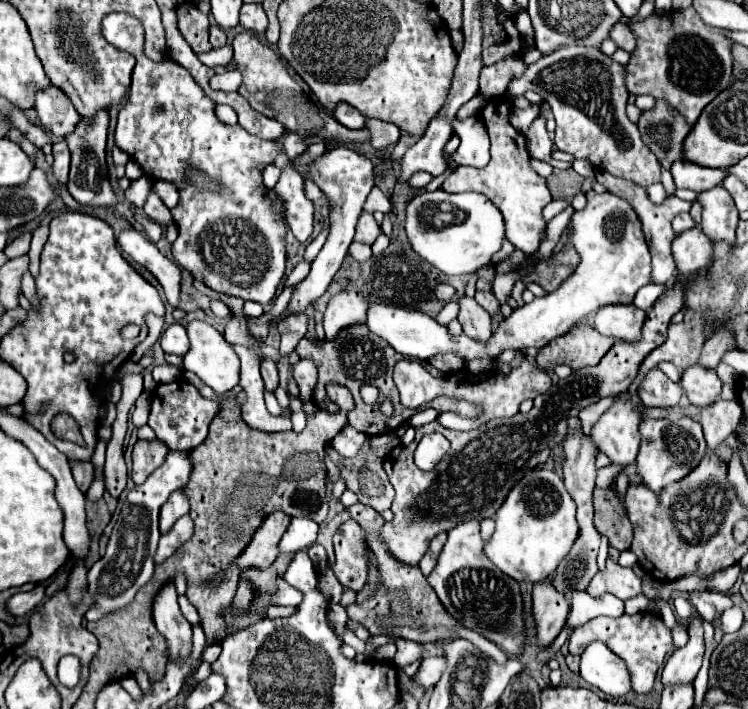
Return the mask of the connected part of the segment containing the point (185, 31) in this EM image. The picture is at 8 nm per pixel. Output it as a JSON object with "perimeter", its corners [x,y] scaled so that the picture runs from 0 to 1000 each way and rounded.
{"perimeter":[[[243,4],[235,10],[238,41],[259,75],[275,75],[283,69],[278,58],[278,24],[265,16],[259,4]]]}

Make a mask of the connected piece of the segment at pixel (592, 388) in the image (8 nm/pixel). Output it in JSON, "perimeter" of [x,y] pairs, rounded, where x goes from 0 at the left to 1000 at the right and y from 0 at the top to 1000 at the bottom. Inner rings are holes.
{"perimeter":[[[904,399],[896,413],[880,422],[866,439],[856,481],[824,481],[799,515],[765,523],[765,529],[749,535],[738,546],[738,551],[717,560],[711,580],[703,585],[693,583],[682,591],[658,591],[631,608],[620,609],[591,602],[588,597],[579,594],[556,605],[556,619],[548,628],[527,630],[513,647],[513,661],[529,693],[524,707],[527,732],[508,746],[508,760],[516,766],[519,780],[540,797],[559,797],[572,777],[572,766],[588,749],[602,749],[623,729],[660,729],[679,693],[684,693],[684,687],[709,661],[714,661],[719,650],[730,650],[741,630],[754,622],[754,616],[759,614],[757,591],[762,583],[767,583],[770,588],[778,574],[797,568],[802,560],[821,560],[840,551],[842,540],[853,529],[856,512],[864,506],[864,501],[869,501],[869,495],[888,484],[893,456],[898,444],[912,433],[914,410]],[[576,608],[588,608],[602,622],[602,633],[578,664],[561,664],[551,650],[551,633],[556,632],[566,614]]]}

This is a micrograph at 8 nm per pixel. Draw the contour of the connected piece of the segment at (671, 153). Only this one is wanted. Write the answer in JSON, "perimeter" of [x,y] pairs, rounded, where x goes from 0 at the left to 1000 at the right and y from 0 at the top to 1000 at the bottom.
{"perimeter":[[[880,142],[877,154],[861,157],[853,182],[858,199],[874,213],[888,238],[896,238],[901,227],[912,224],[912,202],[922,188],[922,176],[917,176],[914,165],[893,145]]]}

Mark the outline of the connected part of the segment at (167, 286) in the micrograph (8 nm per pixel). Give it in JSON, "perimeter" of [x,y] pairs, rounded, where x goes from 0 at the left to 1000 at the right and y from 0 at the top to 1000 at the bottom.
{"perimeter":[[[168,323],[160,329],[158,334],[158,346],[184,371],[190,374],[193,379],[198,379],[209,394],[211,399],[217,402],[219,408],[219,416],[222,416],[222,425],[235,436],[238,433],[238,425],[241,425],[241,377],[222,365],[206,343],[201,343],[193,329],[182,326],[182,323]]]}

